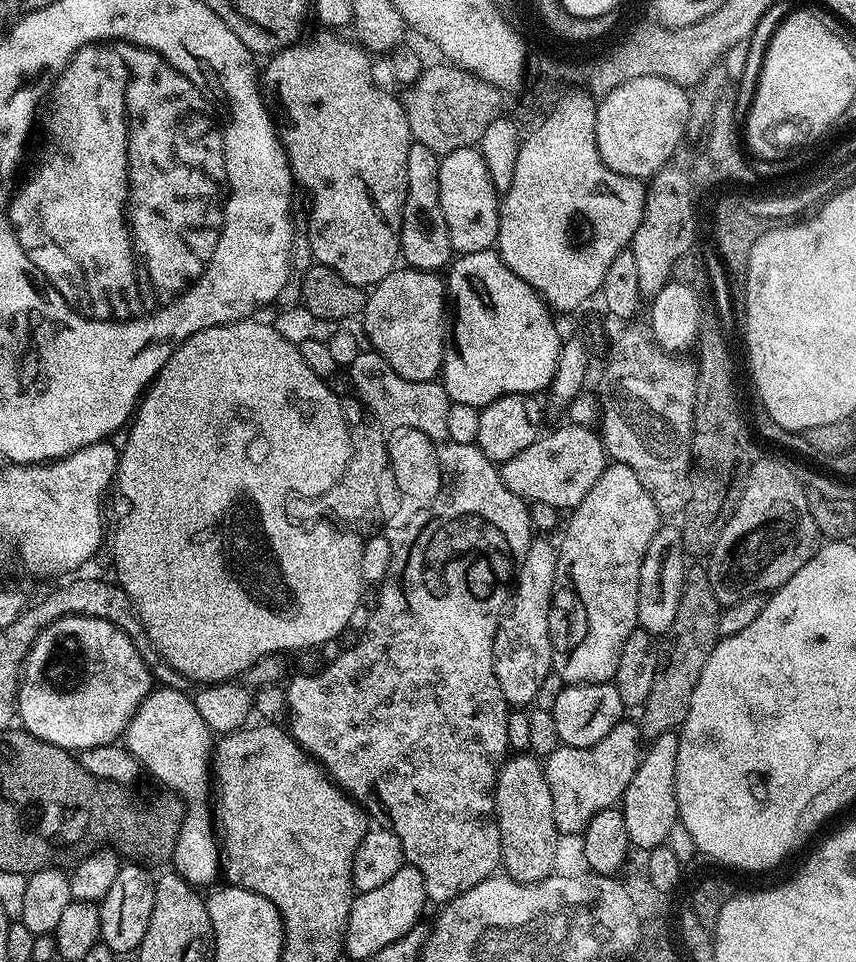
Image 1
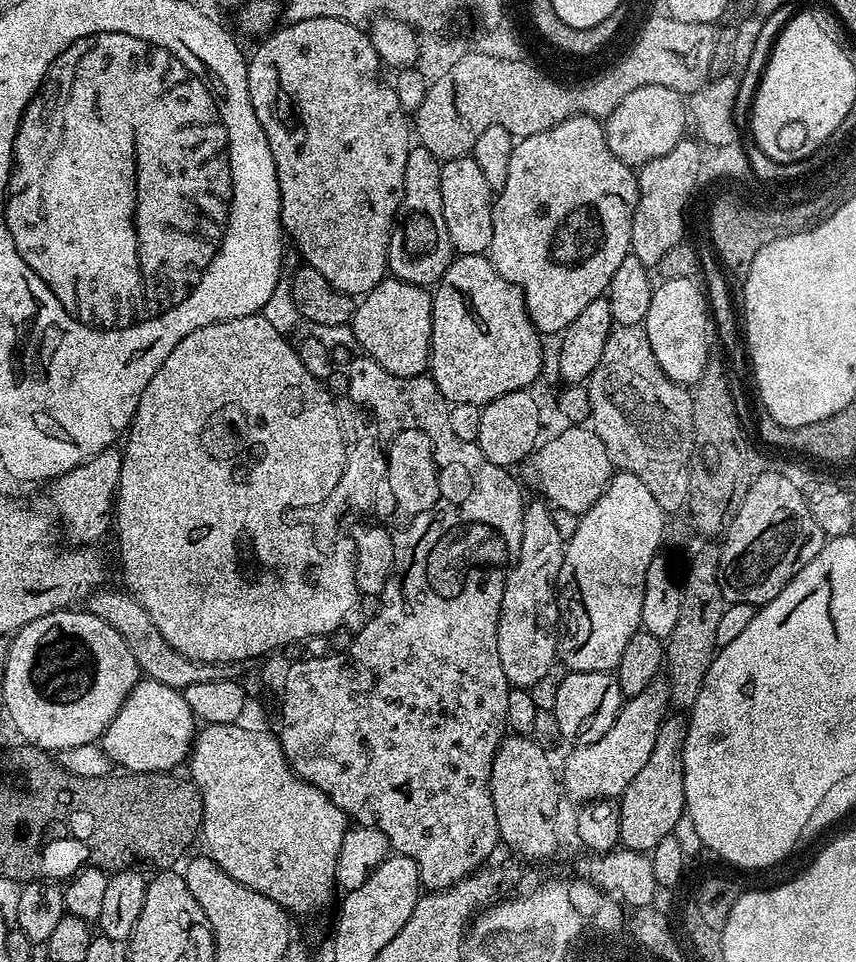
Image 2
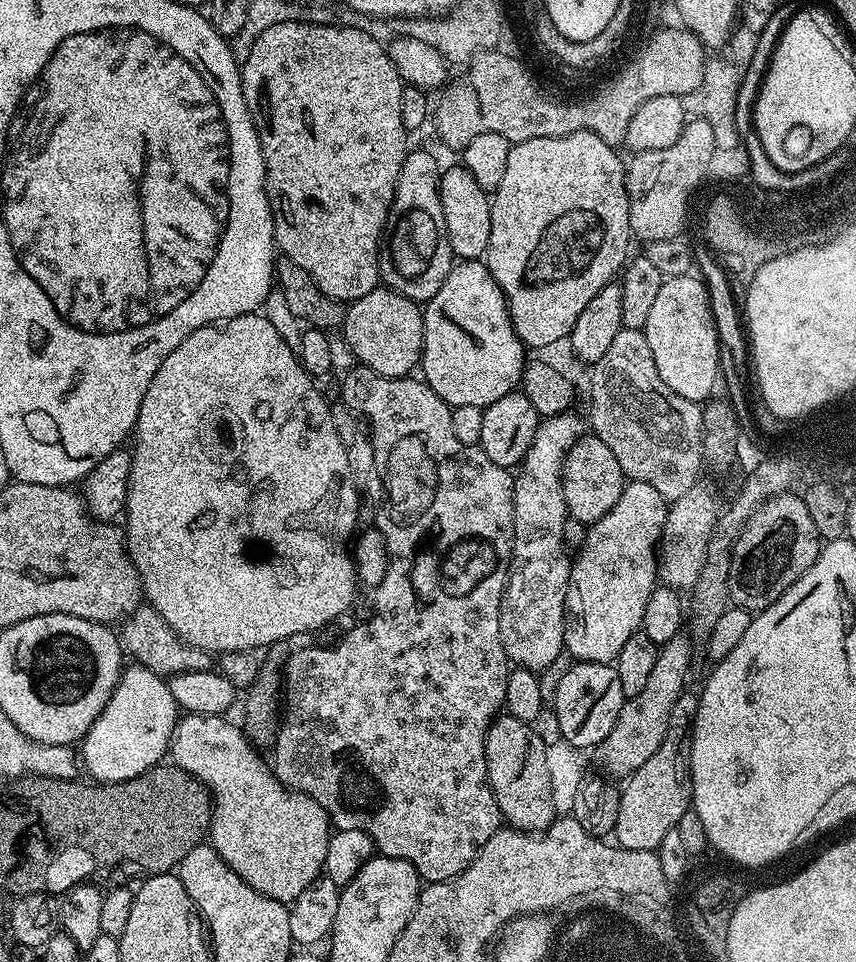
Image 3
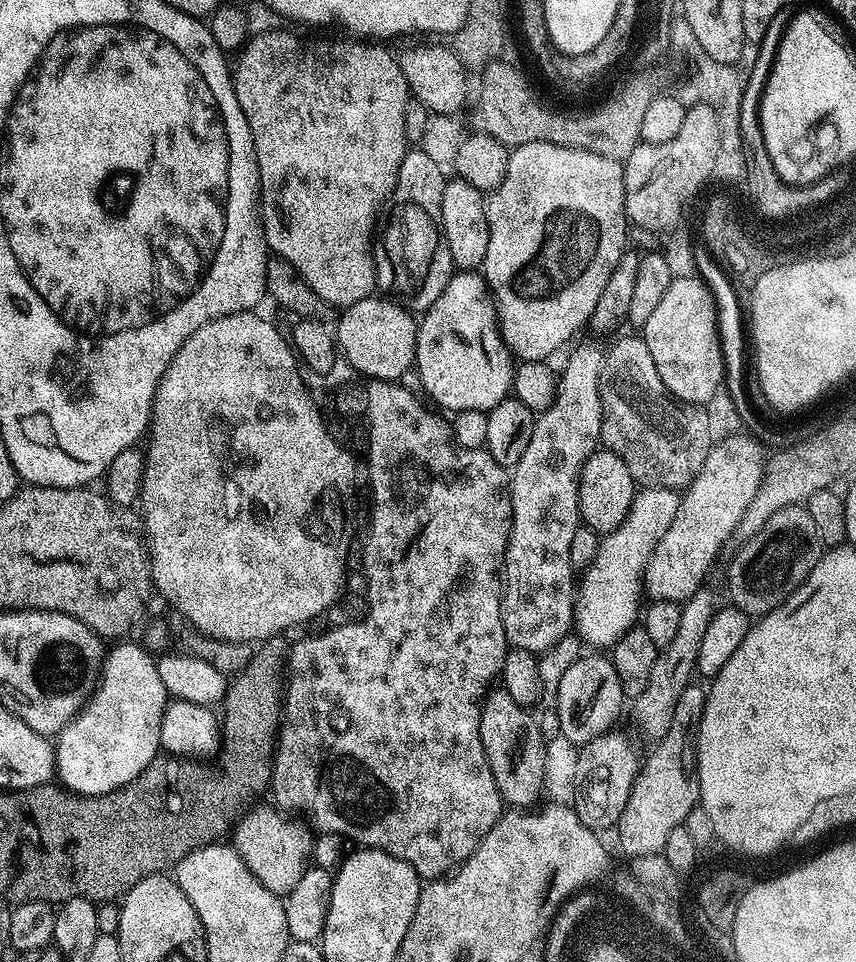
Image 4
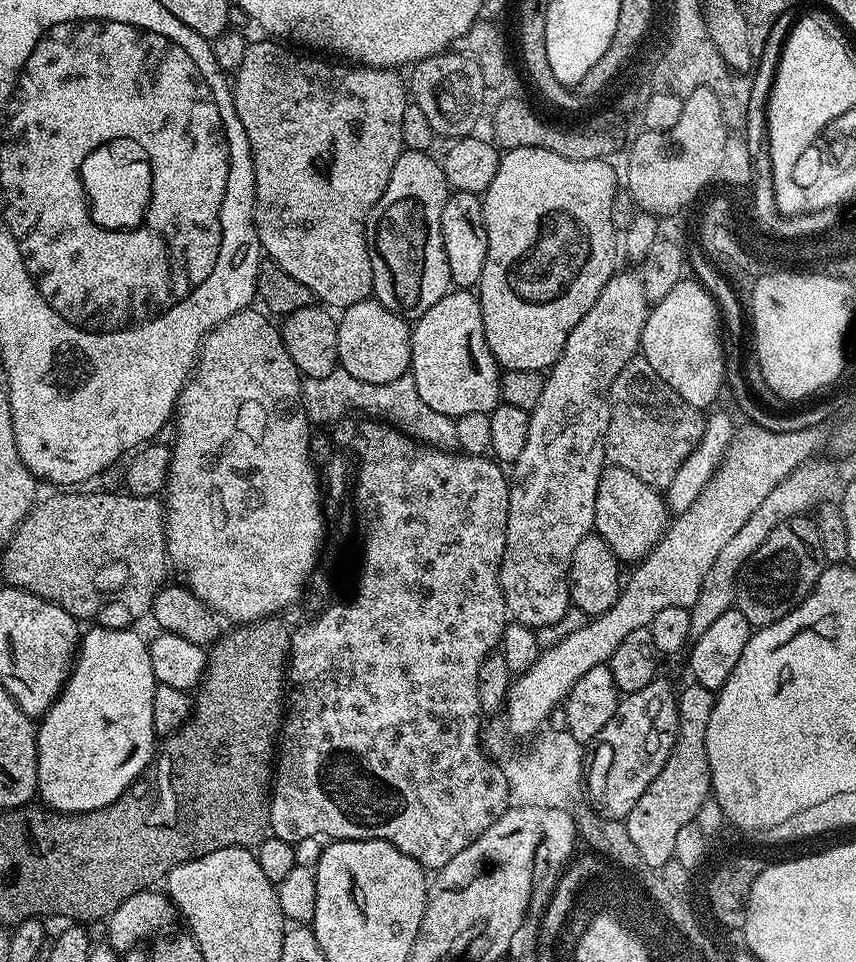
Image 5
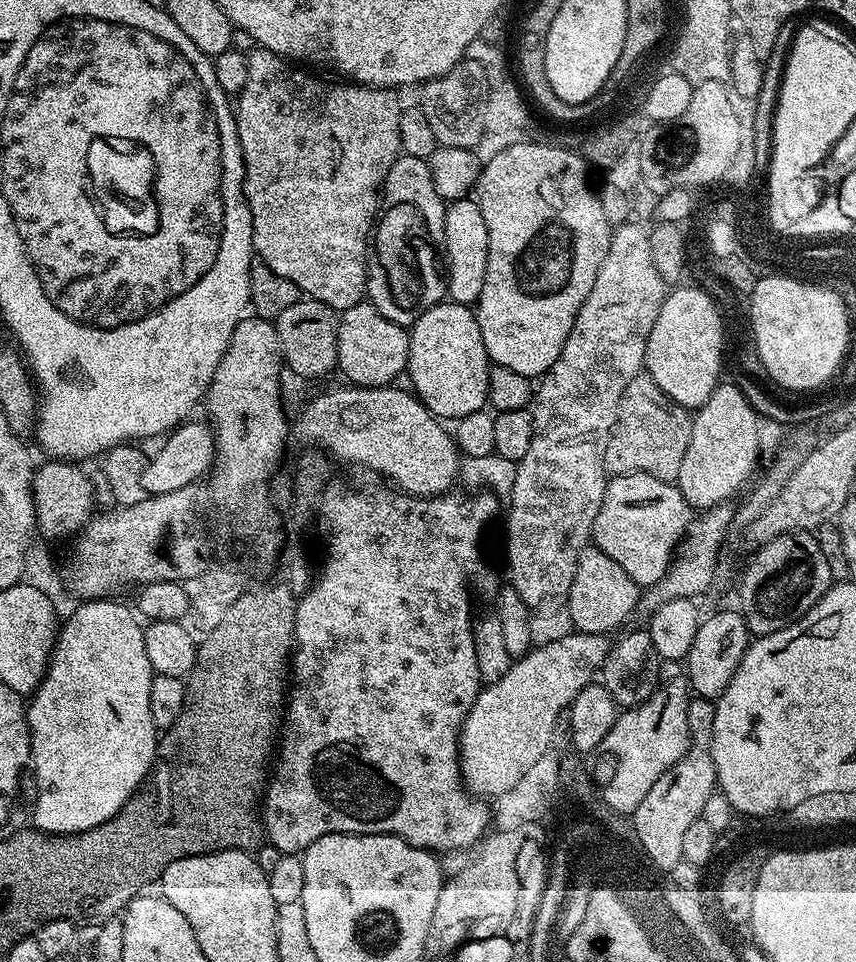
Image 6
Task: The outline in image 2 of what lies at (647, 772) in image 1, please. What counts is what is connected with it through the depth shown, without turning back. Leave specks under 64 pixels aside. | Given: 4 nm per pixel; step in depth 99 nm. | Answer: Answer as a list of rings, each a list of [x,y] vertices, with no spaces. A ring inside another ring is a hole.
[[[669,714],[660,724],[654,742],[654,750],[650,750],[650,758],[646,766],[638,770],[638,775],[626,786],[624,793],[618,798],[620,806],[620,844],[634,852],[651,853],[662,838],[672,835],[678,818],[686,815],[684,806],[684,747],[688,733],[688,716]]]

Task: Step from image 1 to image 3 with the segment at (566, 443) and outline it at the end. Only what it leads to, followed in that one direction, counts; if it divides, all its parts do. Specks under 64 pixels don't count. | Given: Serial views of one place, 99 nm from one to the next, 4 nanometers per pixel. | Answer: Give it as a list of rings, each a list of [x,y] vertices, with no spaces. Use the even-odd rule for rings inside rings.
[[[585,434],[568,451],[568,457],[564,460],[563,481],[569,517],[591,526],[611,510],[614,502],[618,502],[626,477],[622,466],[618,466],[618,458],[614,458],[610,451],[610,446],[606,446],[606,442],[602,442],[594,434]]]

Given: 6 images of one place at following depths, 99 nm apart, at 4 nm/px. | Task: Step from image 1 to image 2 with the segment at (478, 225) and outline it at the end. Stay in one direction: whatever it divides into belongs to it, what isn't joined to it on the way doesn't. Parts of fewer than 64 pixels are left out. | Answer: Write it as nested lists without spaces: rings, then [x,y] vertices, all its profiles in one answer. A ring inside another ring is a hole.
[[[471,155],[443,161],[440,166],[440,181],[446,230],[450,234],[453,253],[462,256],[478,256],[487,253],[490,238],[494,234],[492,225],[494,190],[486,182],[478,162],[472,159]]]

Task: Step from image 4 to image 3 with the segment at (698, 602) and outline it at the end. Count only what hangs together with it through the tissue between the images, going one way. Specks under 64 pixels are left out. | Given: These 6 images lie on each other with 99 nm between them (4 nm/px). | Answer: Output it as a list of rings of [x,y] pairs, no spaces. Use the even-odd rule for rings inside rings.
[[[681,634],[659,645],[660,656],[646,681],[646,690],[625,699],[610,734],[594,749],[596,760],[604,771],[601,773],[612,778],[627,778],[638,770],[638,766],[642,766],[642,762],[646,762],[646,758],[650,758],[650,754],[654,754],[654,750],[658,750],[658,746],[662,746],[662,738],[666,738],[666,726],[670,722],[670,710],[674,710],[674,702],[678,702],[680,695],[686,691],[684,679],[692,662],[691,643],[693,641],[687,635]]]

